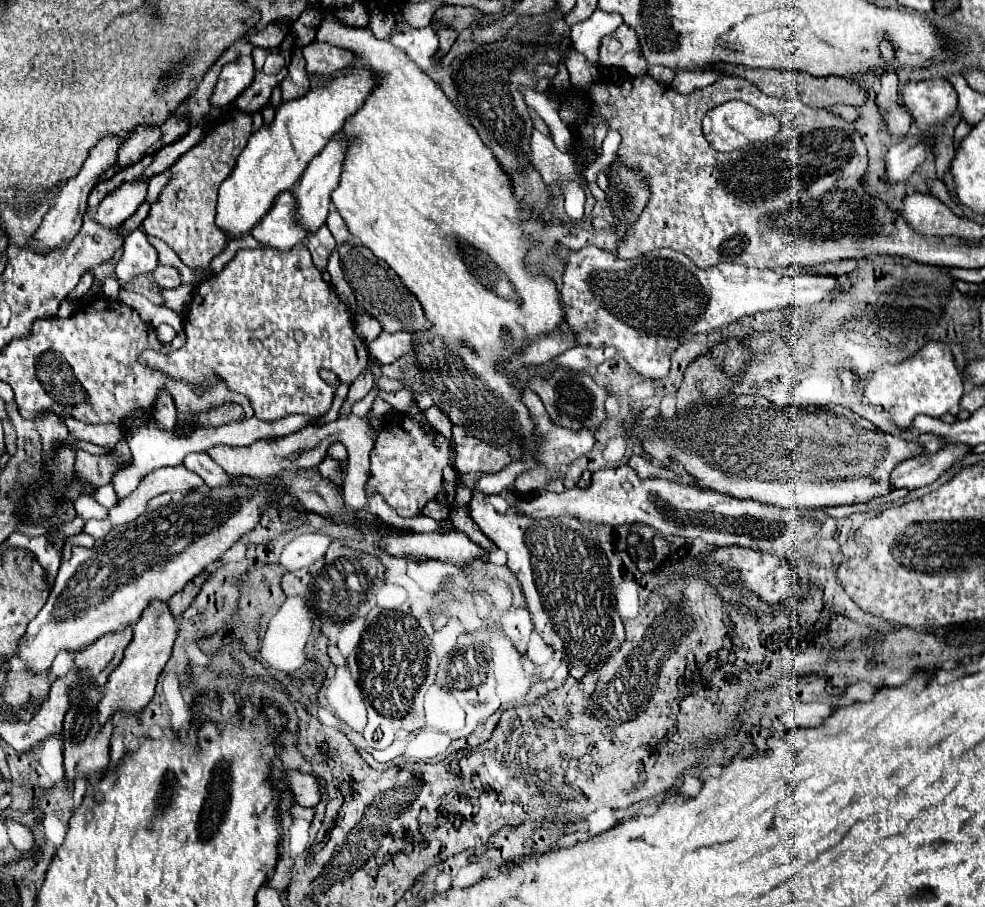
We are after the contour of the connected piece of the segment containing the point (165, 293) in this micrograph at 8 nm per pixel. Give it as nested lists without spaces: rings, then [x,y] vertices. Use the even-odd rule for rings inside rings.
[[[160,288],[158,294],[162,298],[162,306],[166,306],[178,314],[186,312],[186,308],[190,306],[190,298],[192,298],[192,294],[170,294],[170,290],[164,290],[164,288]]]

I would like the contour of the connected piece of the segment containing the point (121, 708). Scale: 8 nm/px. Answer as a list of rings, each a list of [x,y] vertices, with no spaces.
[[[152,604],[146,610],[146,616],[134,624],[134,638],[130,646],[124,652],[122,662],[114,672],[110,674],[110,680],[104,686],[102,700],[98,702],[98,722],[104,726],[108,720],[112,720],[116,714],[138,714],[154,696],[154,688],[158,682],[158,676],[172,654],[172,644],[176,640],[178,622],[172,618],[168,604]]]

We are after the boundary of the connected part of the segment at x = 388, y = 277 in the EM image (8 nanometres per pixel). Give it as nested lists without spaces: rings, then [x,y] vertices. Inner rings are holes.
[[[344,242],[338,246],[340,254],[340,266],[346,274],[346,280],[352,286],[352,292],[358,300],[358,306],[364,308],[364,312],[372,318],[376,318],[382,326],[384,332],[394,334],[394,332],[426,332],[430,330],[430,320],[424,316],[424,310],[418,302],[418,298],[410,292],[406,292],[406,286],[402,280],[390,270],[390,266],[384,260],[378,260],[368,248],[360,244],[350,244]]]

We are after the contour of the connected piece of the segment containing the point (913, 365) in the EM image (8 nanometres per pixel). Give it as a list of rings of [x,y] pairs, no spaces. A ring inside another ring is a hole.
[[[930,340],[912,358],[906,358],[894,366],[878,368],[870,378],[866,396],[870,404],[880,404],[900,428],[908,428],[918,414],[956,416],[960,410],[958,402],[962,398],[962,376],[950,348],[944,342]]]

